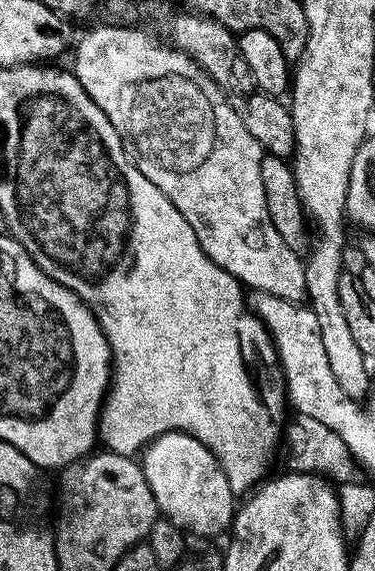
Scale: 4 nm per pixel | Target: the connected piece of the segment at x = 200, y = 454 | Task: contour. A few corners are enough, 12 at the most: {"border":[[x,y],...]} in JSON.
{"border":[[185,432],[157,436],[141,465],[158,511],[199,536],[230,529],[235,494]]}

